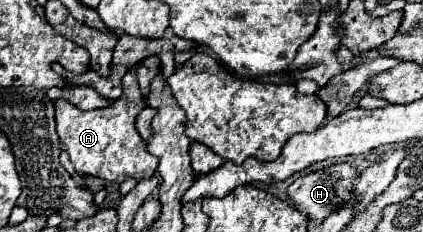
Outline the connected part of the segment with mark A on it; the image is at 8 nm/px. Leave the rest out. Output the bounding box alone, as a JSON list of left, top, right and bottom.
[56,70,158,184]

